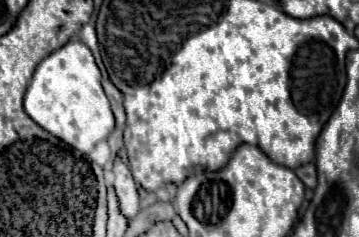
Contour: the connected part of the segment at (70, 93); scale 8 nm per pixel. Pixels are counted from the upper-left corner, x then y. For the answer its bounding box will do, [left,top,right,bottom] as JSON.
[24,41,114,153]

